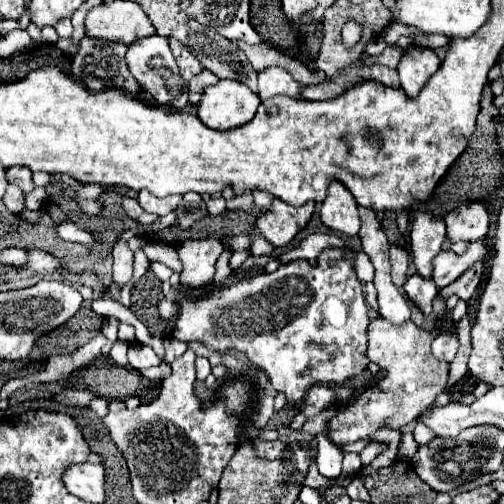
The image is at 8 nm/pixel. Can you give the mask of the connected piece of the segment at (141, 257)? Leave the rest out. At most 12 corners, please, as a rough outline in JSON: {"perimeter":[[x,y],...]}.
{"perimeter":[[139,249],[135,251],[135,273],[131,285],[135,285],[149,269],[149,259]]}

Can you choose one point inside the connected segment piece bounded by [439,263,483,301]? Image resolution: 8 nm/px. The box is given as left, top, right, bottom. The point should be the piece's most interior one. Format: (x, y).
(464, 287)

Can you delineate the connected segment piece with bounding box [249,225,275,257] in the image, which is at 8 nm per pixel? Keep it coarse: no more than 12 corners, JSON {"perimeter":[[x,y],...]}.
{"perimeter":[[255,225],[249,227],[253,241],[251,255],[255,257],[275,255],[275,247],[255,233]]}

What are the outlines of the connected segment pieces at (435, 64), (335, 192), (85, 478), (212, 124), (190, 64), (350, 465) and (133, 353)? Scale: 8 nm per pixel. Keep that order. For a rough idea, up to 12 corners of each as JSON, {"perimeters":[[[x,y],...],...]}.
{"perimeters":[[[409,47],[399,61],[401,89],[417,97],[441,61],[433,49]],[[331,183],[321,221],[347,237],[359,233],[357,203],[343,185]],[[71,465],[63,483],[89,503],[105,501],[103,465]],[[239,81],[205,89],[197,115],[229,131],[255,117],[259,97]],[[169,37],[169,47],[181,77],[191,81],[203,71],[185,45]],[[357,453],[343,457],[343,473],[357,473],[361,459]],[[131,345],[127,357],[135,369],[161,363],[149,345]]]}

